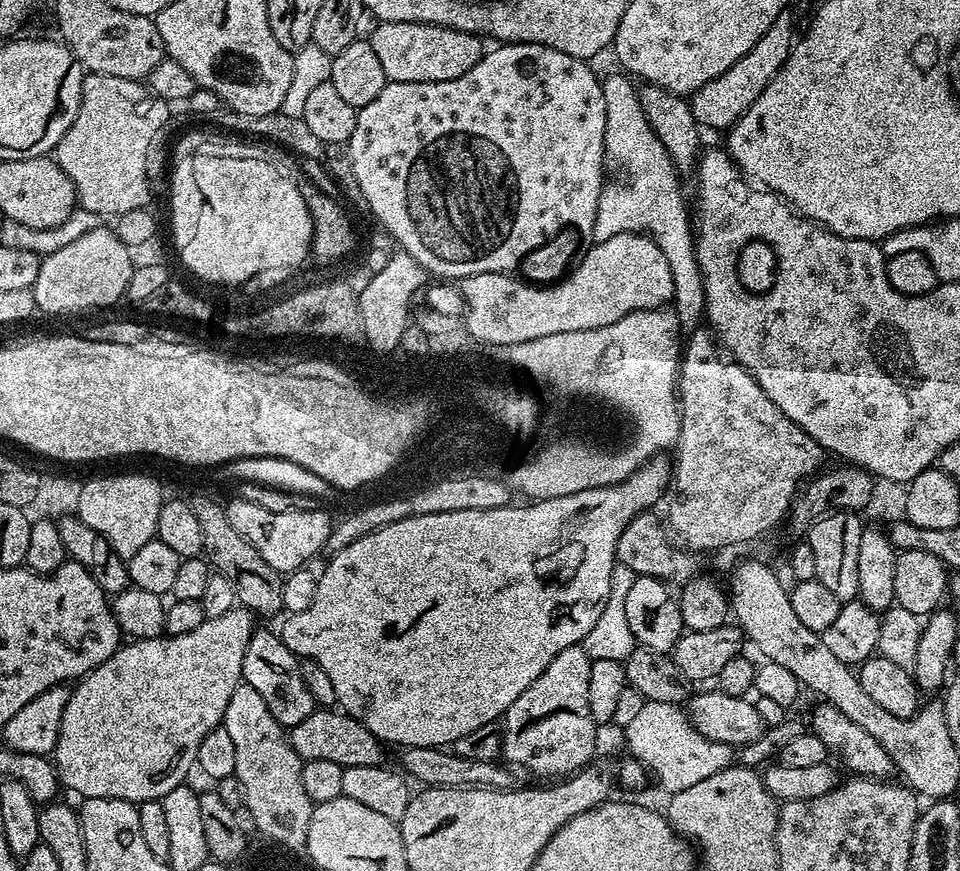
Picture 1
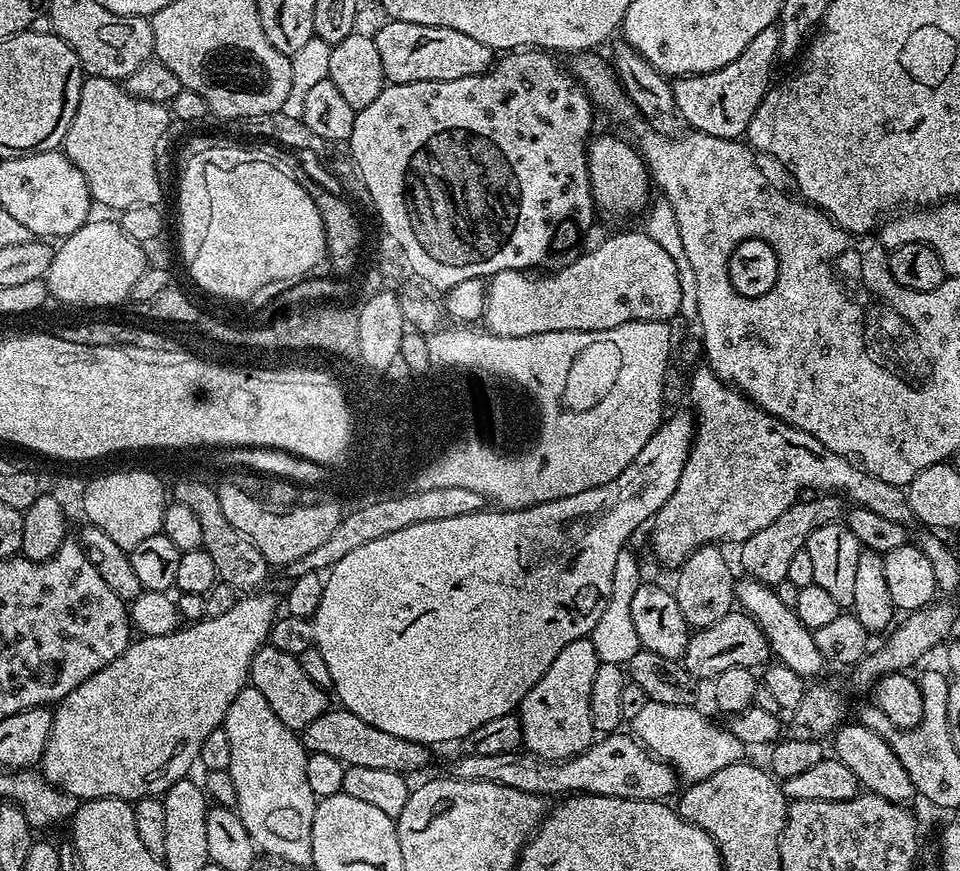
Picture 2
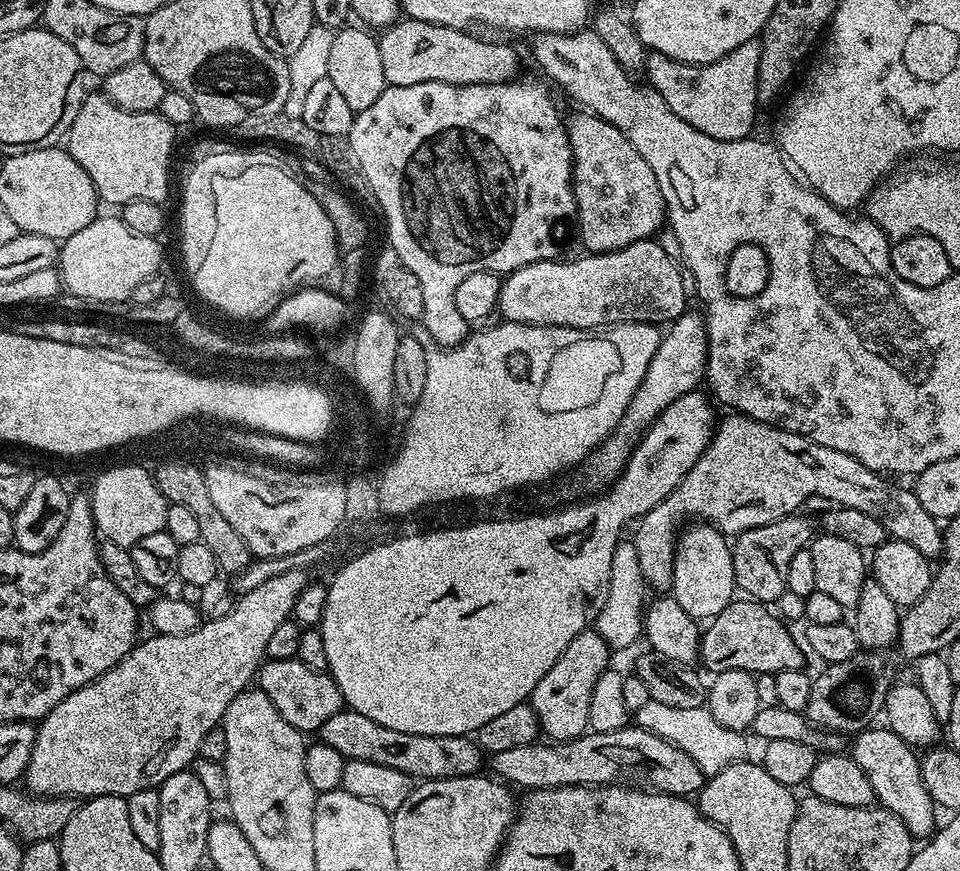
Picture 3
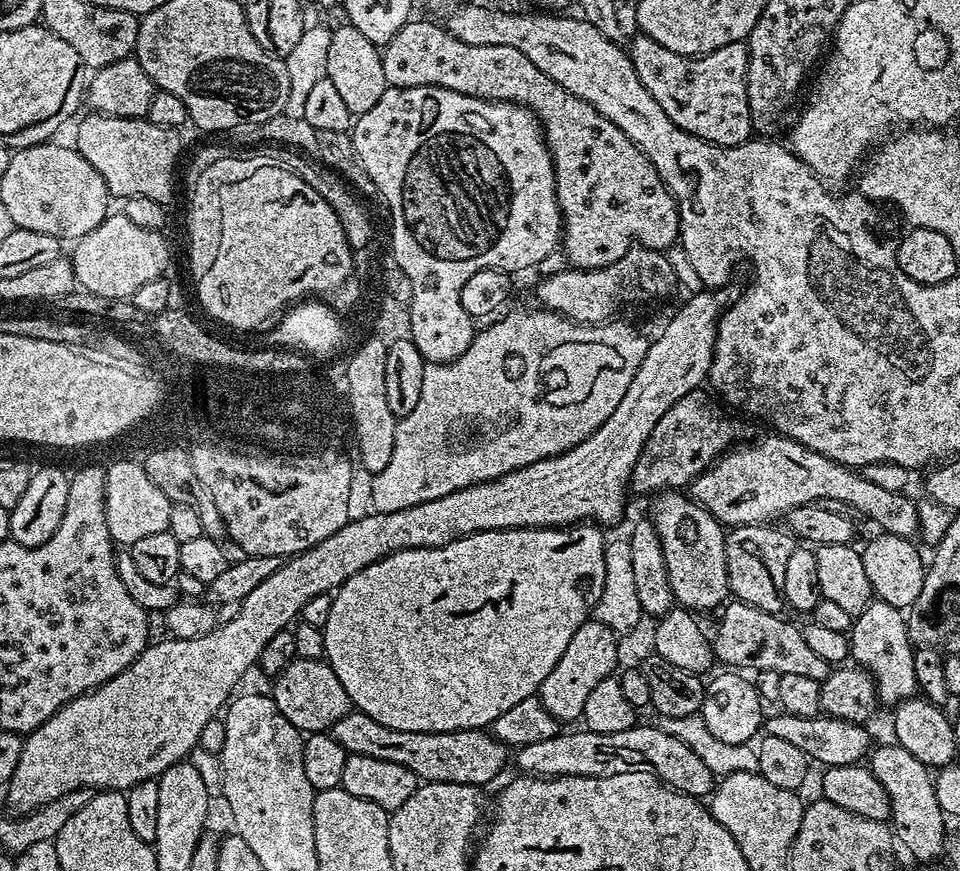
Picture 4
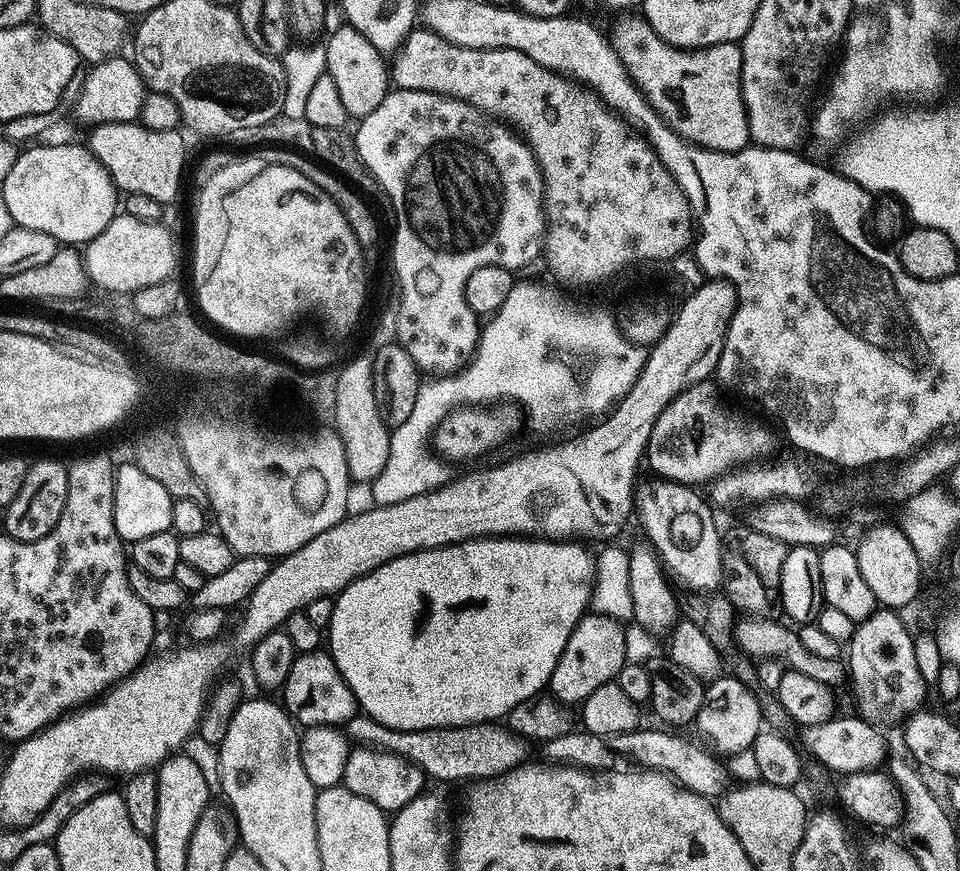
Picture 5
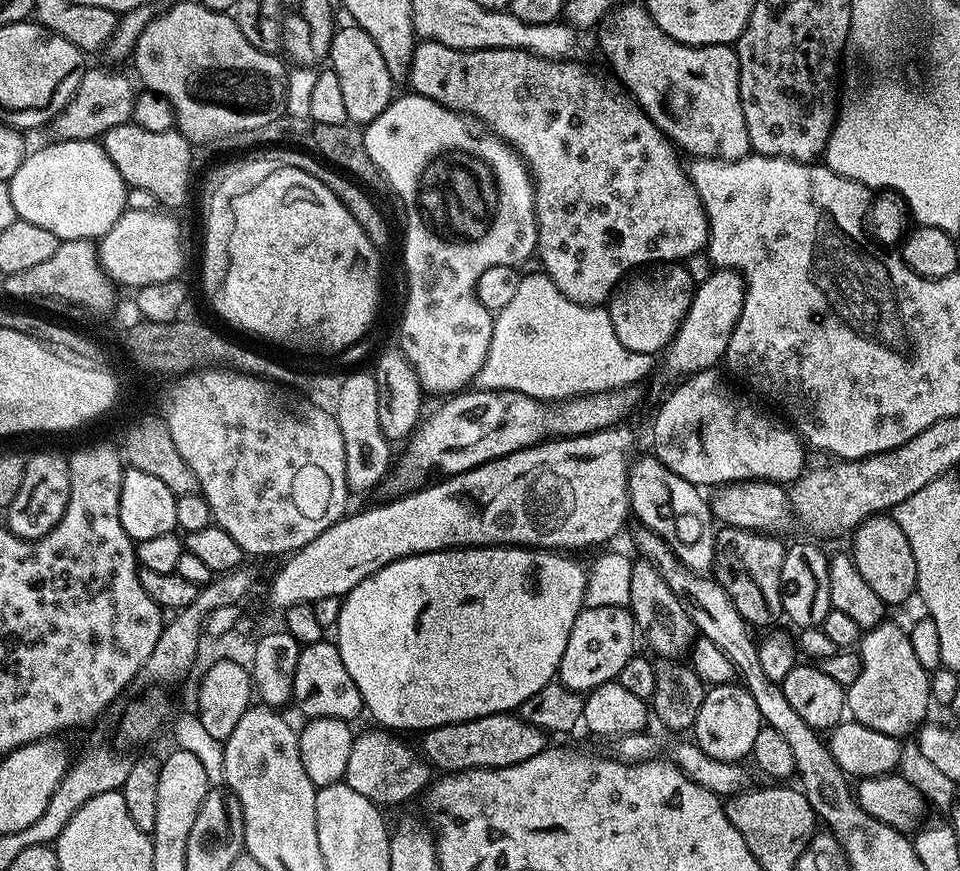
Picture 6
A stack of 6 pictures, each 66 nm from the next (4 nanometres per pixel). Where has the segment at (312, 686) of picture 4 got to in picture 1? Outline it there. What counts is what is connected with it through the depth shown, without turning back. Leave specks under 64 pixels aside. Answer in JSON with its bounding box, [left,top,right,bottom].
[242,631,318,730]

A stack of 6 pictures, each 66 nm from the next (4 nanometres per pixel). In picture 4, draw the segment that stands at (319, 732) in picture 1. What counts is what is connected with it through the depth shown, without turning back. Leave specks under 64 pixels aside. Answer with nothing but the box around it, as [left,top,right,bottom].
[330,710,510,786]

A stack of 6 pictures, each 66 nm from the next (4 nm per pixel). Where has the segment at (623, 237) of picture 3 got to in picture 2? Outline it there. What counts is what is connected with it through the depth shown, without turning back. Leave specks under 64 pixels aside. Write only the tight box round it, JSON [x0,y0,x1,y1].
[588,136,654,216]

